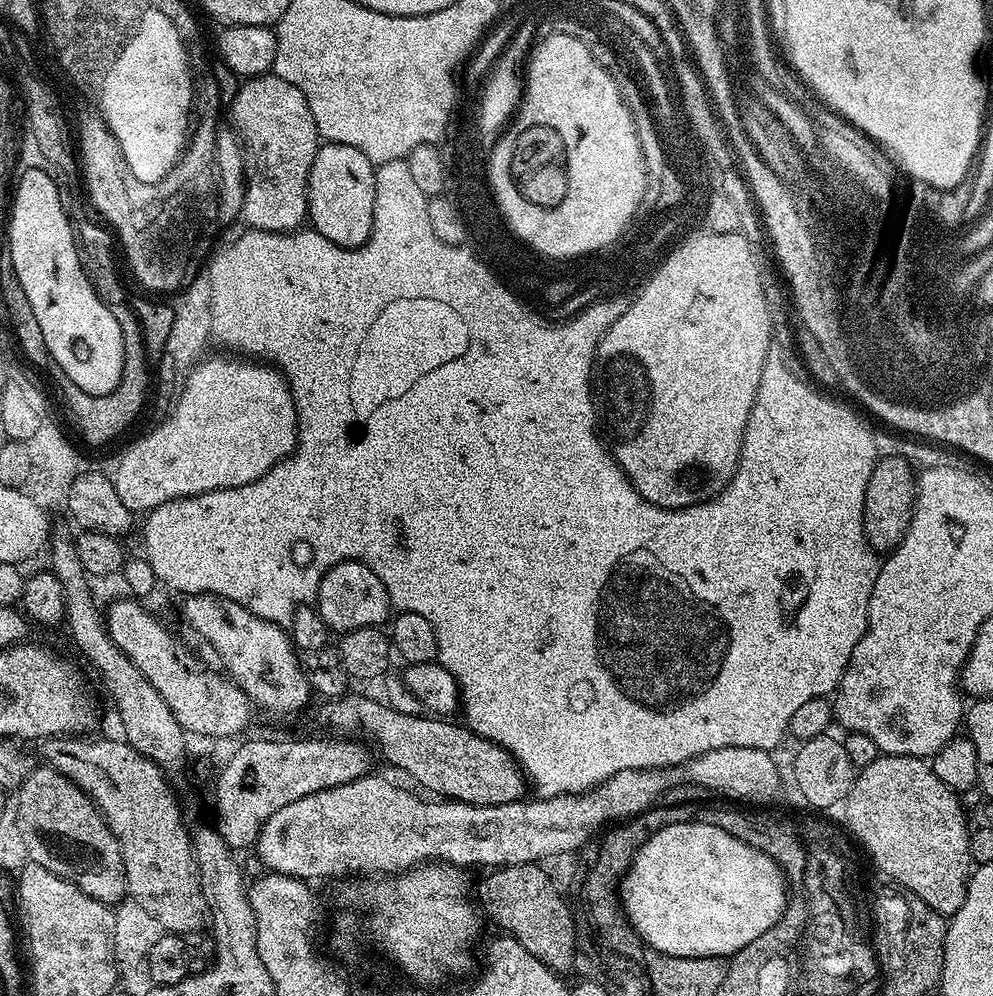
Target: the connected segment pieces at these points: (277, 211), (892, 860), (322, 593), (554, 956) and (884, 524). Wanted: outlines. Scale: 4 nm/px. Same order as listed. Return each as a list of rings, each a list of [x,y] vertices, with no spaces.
[[[274,74],[254,76],[243,81],[232,100],[234,135],[244,158],[244,213],[242,219],[249,229],[258,232],[294,232],[305,223],[308,214],[308,175],[314,154],[320,148],[322,137],[314,126],[314,114],[306,106],[306,98],[298,86],[290,86],[286,78]]]
[[[881,754],[874,762],[870,762],[870,766],[859,769],[856,773],[856,779],[852,781],[852,789],[848,791],[848,797],[842,801],[842,818],[851,821],[853,831],[851,835],[858,838],[864,843],[864,848],[868,851],[868,856],[889,876],[892,880],[897,880],[901,884],[901,889],[910,891],[916,895],[915,899],[919,903],[926,905],[927,908],[934,909],[942,918],[951,918],[952,915],[960,909],[962,902],[966,902],[966,894],[968,893],[968,882],[972,879],[974,865],[970,858],[970,842],[968,841],[968,833],[970,831],[970,823],[964,817],[964,808],[960,805],[961,797],[957,793],[950,790],[950,786],[946,786],[946,782],[942,782],[942,778],[938,778],[938,774],[934,774],[931,763],[927,759],[919,756],[890,756]]]
[[[341,560],[322,577],[316,591],[314,607],[332,634],[383,625],[383,620],[389,619],[388,612],[393,611],[392,603],[386,594],[386,586],[382,586],[378,574],[374,574],[374,570],[357,560]]]
[[[539,863],[534,864],[509,864],[503,868],[497,868],[487,873],[488,877],[480,884],[480,896],[478,892],[478,904],[483,915],[488,916],[501,929],[501,933],[507,934],[517,940],[538,962],[545,964],[547,968],[553,968],[561,974],[568,974],[576,964],[572,958],[572,927],[569,923],[566,902],[563,895],[552,885],[548,872]]]
[[[884,456],[875,461],[870,482],[864,495],[864,534],[868,545],[877,553],[888,554],[900,547],[906,530],[912,521],[912,510],[916,506],[918,476],[900,456]]]

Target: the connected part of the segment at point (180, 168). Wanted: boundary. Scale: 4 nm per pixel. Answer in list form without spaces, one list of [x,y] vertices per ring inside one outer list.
[[[78,109],[74,118],[75,139],[84,136],[84,149],[78,152],[80,172],[84,175],[83,191],[90,204],[92,199],[95,215],[111,229],[119,247],[120,244],[124,247],[124,256],[137,282],[152,294],[176,294],[188,288],[199,272],[201,275],[213,251],[212,239],[214,242],[218,236],[216,219],[220,216],[222,197],[215,148],[208,148],[208,168],[192,168],[192,152],[185,147],[180,154],[184,164],[174,165],[166,178],[155,184],[158,194],[146,202],[146,208],[138,208],[138,204],[130,200],[128,191],[120,192],[128,163],[118,146],[118,138],[104,128],[92,110]]]

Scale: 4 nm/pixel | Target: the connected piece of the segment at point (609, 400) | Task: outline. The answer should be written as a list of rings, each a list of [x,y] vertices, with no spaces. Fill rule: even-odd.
[[[722,233],[715,237],[692,240],[684,244],[673,256],[651,288],[644,292],[636,307],[616,324],[612,332],[608,332],[604,347],[596,347],[596,363],[594,365],[594,403],[598,409],[598,420],[603,431],[608,431],[610,451],[620,463],[620,469],[646,498],[646,502],[657,504],[659,508],[686,508],[690,503],[688,488],[680,484],[680,475],[687,468],[705,468],[710,475],[716,476],[717,485],[723,486],[732,479],[736,472],[736,463],[740,461],[740,447],[744,441],[744,431],[752,413],[752,407],[758,394],[758,386],[762,378],[762,366],[766,362],[767,350],[771,345],[774,324],[768,313],[768,300],[764,297],[764,284],[760,281],[760,268],[756,265],[756,256],[752,253],[753,245],[745,236],[738,233]]]

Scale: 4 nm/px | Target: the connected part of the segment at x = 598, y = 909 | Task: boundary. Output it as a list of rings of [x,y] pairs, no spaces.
[[[660,804],[648,808],[644,812],[633,816],[628,821],[616,825],[616,830],[612,836],[608,836],[604,849],[602,851],[602,858],[598,860],[598,866],[594,870],[594,874],[590,876],[588,884],[586,884],[586,908],[592,912],[592,918],[602,924],[604,930],[610,928],[621,928],[621,930],[614,930],[620,932],[622,939],[626,944],[631,943],[635,939],[635,932],[632,931],[627,916],[618,914],[614,900],[612,900],[612,886],[614,886],[614,878],[618,876],[618,872],[626,872],[628,865],[631,863],[634,853],[642,845],[645,844],[648,837],[657,833],[661,828],[667,825],[682,824],[691,819],[689,810],[685,805],[668,806],[668,812],[660,812]]]

